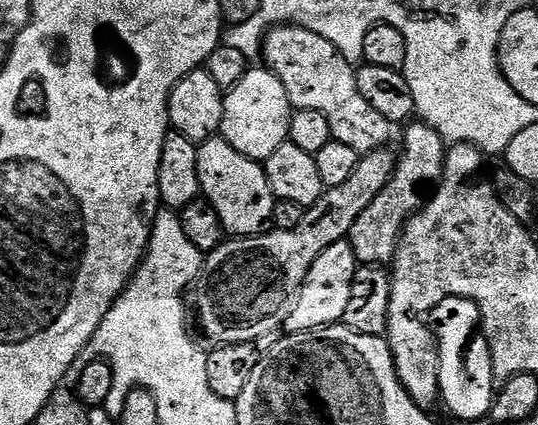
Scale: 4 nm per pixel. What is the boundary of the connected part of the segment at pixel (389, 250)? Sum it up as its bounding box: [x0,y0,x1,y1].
[348,121,448,264]

